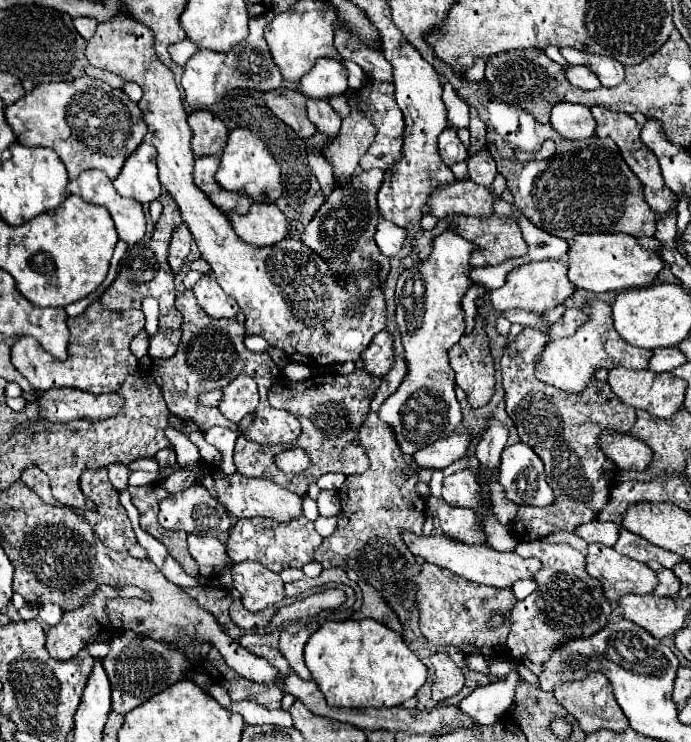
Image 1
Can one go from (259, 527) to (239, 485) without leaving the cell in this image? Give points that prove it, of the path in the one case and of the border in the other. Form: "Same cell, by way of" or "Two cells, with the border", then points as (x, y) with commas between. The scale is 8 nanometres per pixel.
Two cells, with the border (239, 519), (264, 517), (273, 518), (273, 521), (289, 522), (292, 521), (294, 518), (299, 518), (302, 515)

